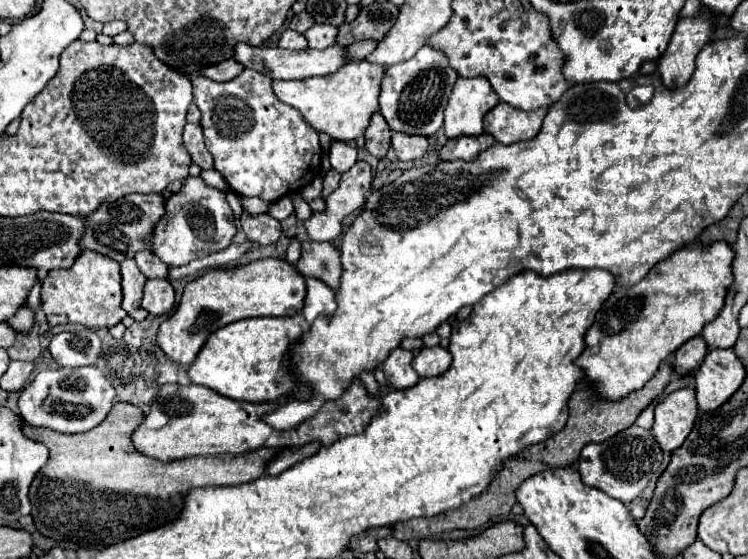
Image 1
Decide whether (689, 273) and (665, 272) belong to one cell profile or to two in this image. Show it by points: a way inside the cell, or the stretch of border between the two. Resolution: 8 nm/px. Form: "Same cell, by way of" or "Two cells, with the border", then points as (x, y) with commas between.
Same cell, by way of (688, 272)

